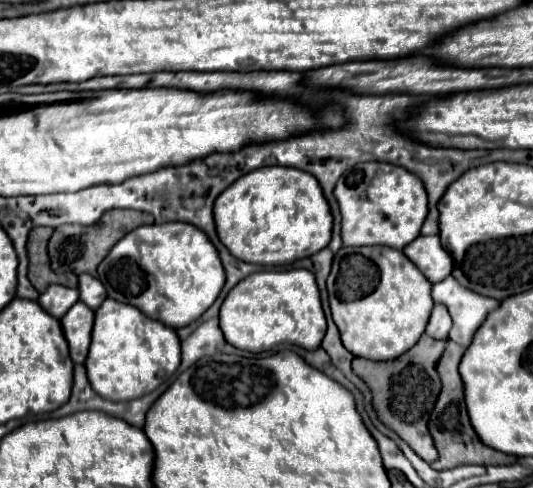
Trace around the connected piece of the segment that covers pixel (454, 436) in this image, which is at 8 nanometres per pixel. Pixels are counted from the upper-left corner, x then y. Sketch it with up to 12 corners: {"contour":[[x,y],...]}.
{"contour":[[449,341],[439,359],[441,395],[429,417],[439,459],[457,465],[513,465],[487,447],[469,423],[459,363]]}

